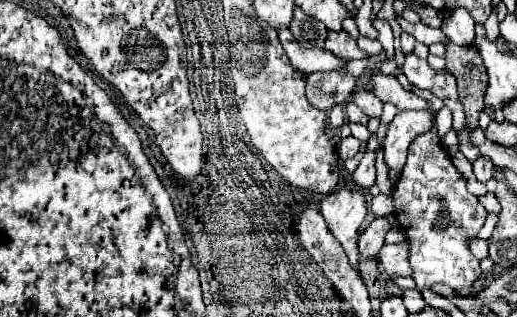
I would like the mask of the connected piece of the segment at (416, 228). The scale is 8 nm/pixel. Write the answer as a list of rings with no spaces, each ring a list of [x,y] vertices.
[[[435,121],[427,133],[421,133],[419,137],[415,137],[415,141],[411,141],[407,163],[393,189],[393,201],[395,201],[395,217],[399,225],[405,229],[409,239],[411,247],[409,263],[413,269],[413,279],[417,283],[417,289],[429,289],[435,283],[447,283],[451,289],[459,291],[463,287],[469,287],[475,279],[479,279],[481,275],[479,259],[469,251],[467,243],[483,227],[487,211],[481,207],[479,199],[467,191],[465,177],[453,167],[449,153],[441,147]]]

